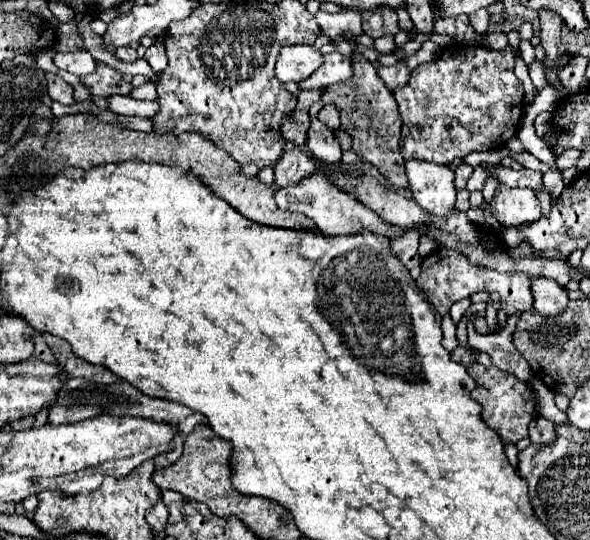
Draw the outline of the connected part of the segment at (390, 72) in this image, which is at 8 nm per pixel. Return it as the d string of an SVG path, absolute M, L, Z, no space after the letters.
M397 61L391 67L377 67L377 71L391 91L397 89L397 87L403 87L409 81L409 75L411 75L411 69L407 67L405 61Z

